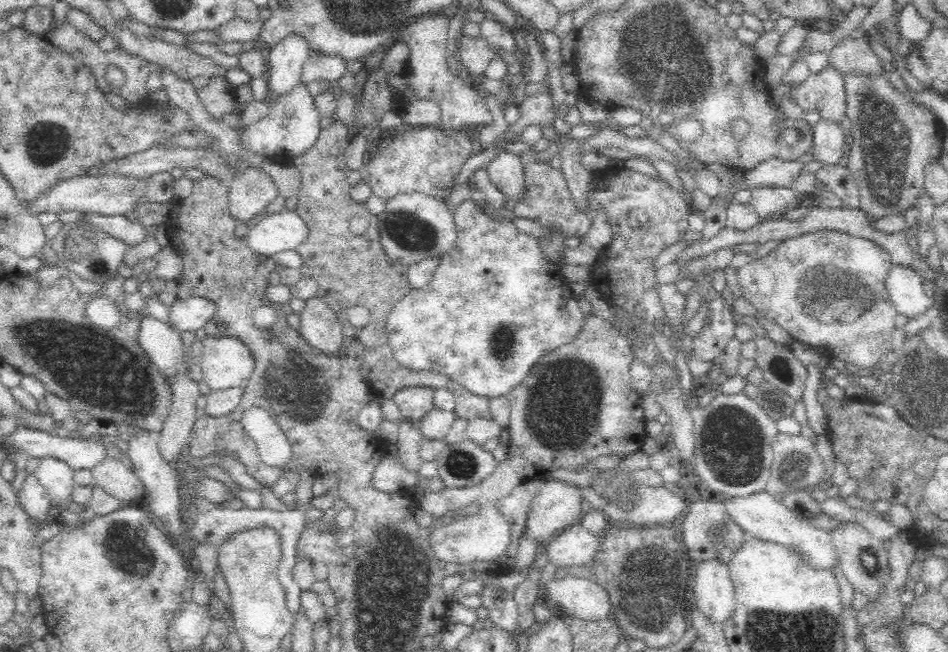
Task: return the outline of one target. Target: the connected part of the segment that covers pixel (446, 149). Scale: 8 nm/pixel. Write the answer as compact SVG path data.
M432 126L397 129L386 144L367 157L359 169L361 182L370 187L372 195L386 201L394 196L414 193L448 198L455 190L454 180L464 168L471 149L472 142L466 132L452 132L446 136Z

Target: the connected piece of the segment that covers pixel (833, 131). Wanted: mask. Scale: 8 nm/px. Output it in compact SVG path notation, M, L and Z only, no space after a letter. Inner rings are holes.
M820 120L813 129L813 141L810 147L810 158L820 162L823 167L838 165L844 154L848 136L840 125Z

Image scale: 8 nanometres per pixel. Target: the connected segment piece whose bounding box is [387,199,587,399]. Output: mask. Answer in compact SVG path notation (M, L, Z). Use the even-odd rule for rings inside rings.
M466 199L454 211L454 223L456 223L457 232L456 243L446 254L439 257L439 265L435 268L432 280L430 280L428 286L424 286L420 290L411 289L398 304L394 304L394 308L392 308L391 314L387 319L389 346L392 347L393 357L408 369L442 371L442 373L450 375L456 383L464 385L468 391L479 397L485 396L491 399L497 396L507 396L518 384L524 382L526 376L530 374L532 366L542 356L562 345L574 342L578 338L578 334L582 332L587 316L582 311L580 301L578 301L577 295L564 278L561 269L558 268L556 263L546 259L546 255L544 255L544 251L540 247L540 242L538 242L535 236L525 231L520 231L512 224L512 215L506 212L497 212L497 216L493 216L493 212L489 209L486 211L482 210L480 202L476 203L472 202L471 199Z

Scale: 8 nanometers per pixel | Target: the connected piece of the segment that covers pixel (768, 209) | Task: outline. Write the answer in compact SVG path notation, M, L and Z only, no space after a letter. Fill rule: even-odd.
M761 187L751 192L749 203L754 207L759 218L764 220L766 216L772 216L778 210L786 208L796 198L797 193L788 188Z

